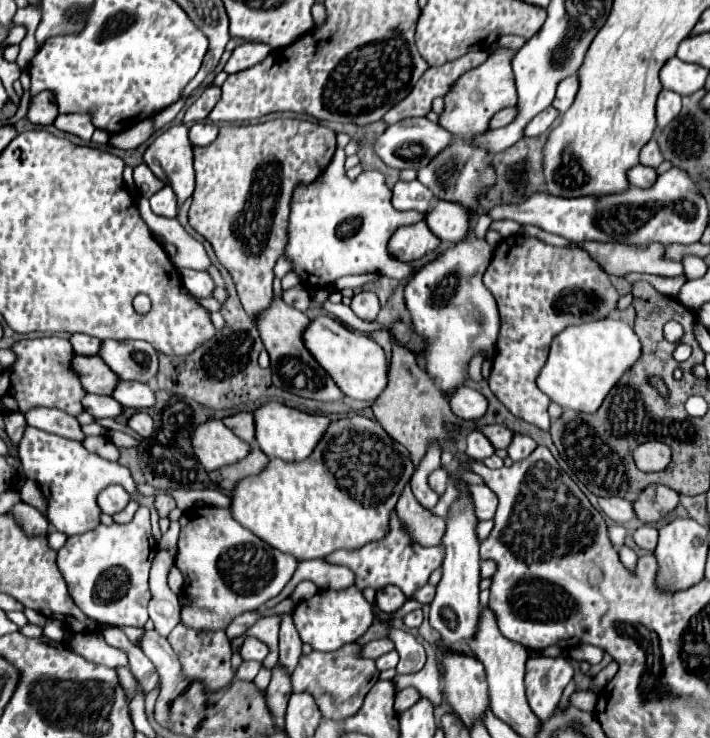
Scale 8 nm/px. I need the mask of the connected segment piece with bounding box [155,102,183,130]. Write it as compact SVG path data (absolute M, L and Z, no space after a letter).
M177 102L177 104L173 104L173 106L169 106L169 108L165 108L163 112L159 112L157 116L155 116L155 130L159 130L159 128L163 128L165 124L169 124L175 116L177 116L177 112L181 110L183 106L181 106L181 102Z

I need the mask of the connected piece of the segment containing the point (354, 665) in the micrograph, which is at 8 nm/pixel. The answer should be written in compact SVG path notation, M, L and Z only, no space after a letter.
M355 642L351 646L343 646L335 652L311 652L309 656L301 656L295 672L291 674L293 692L309 692L313 694L323 718L343 720L355 716L363 706L363 700L377 682L377 666L373 660L359 656L361 646Z

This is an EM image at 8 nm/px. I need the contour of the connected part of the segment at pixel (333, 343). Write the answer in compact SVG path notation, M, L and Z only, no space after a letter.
M315 316L303 334L303 344L319 366L335 380L341 392L355 400L375 400L387 386L387 360L381 346L369 336L349 330L331 316Z

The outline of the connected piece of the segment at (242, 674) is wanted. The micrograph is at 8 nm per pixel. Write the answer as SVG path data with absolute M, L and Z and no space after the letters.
M243 662L239 666L239 670L237 670L237 678L241 678L241 680L253 680L255 674L259 672L259 668L261 668L259 662Z

